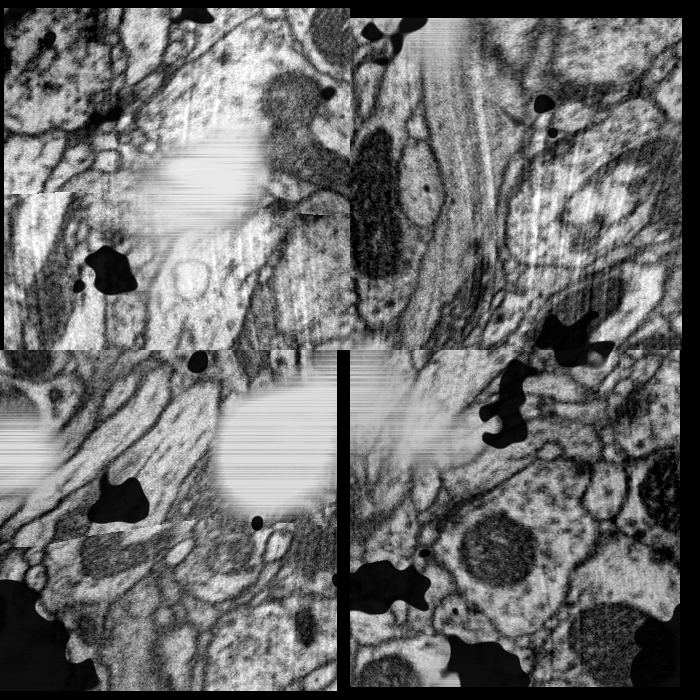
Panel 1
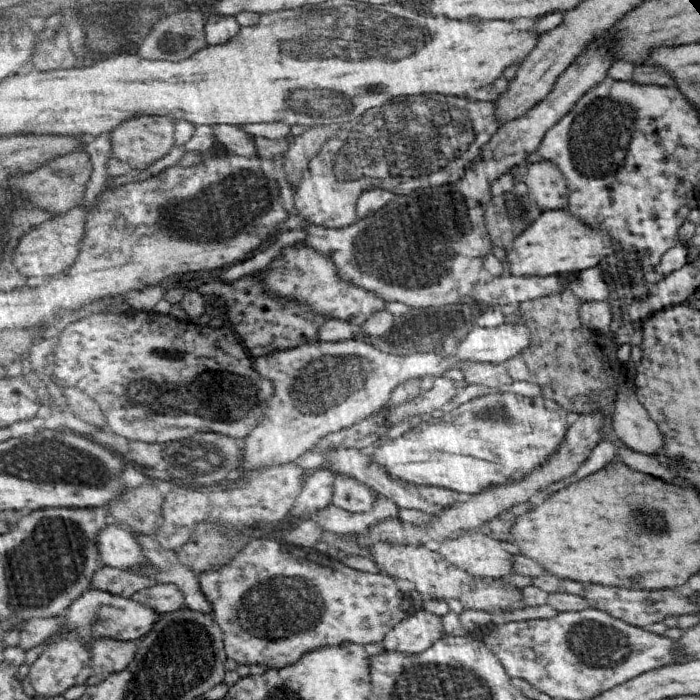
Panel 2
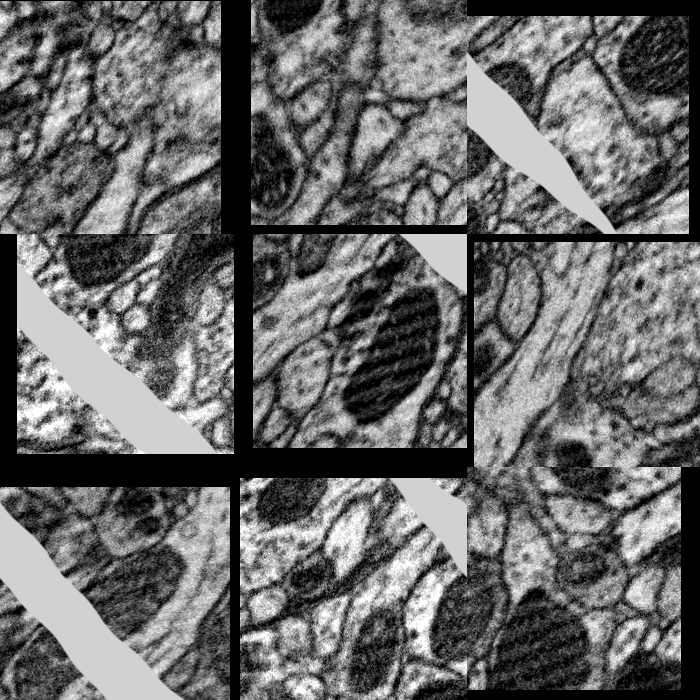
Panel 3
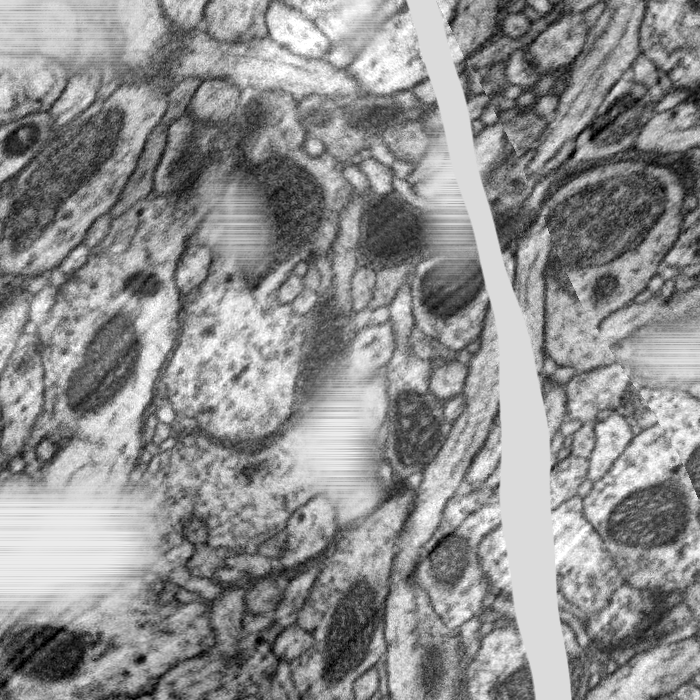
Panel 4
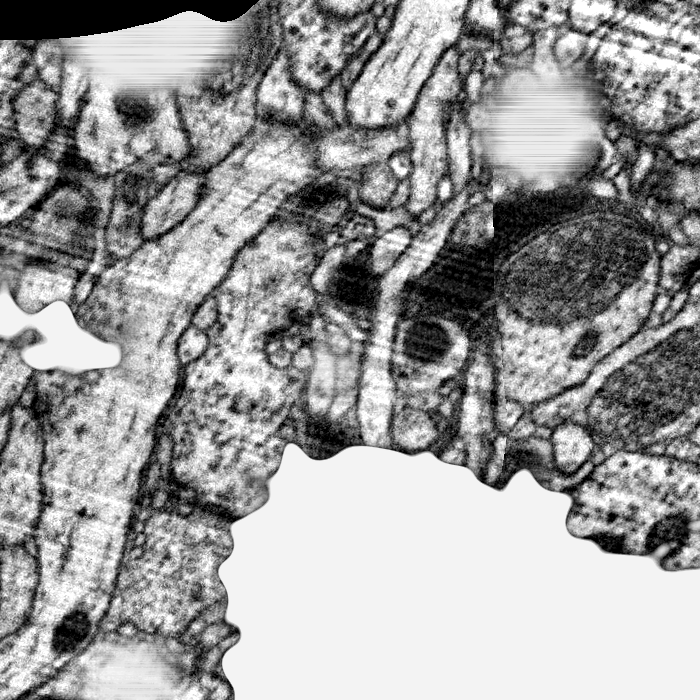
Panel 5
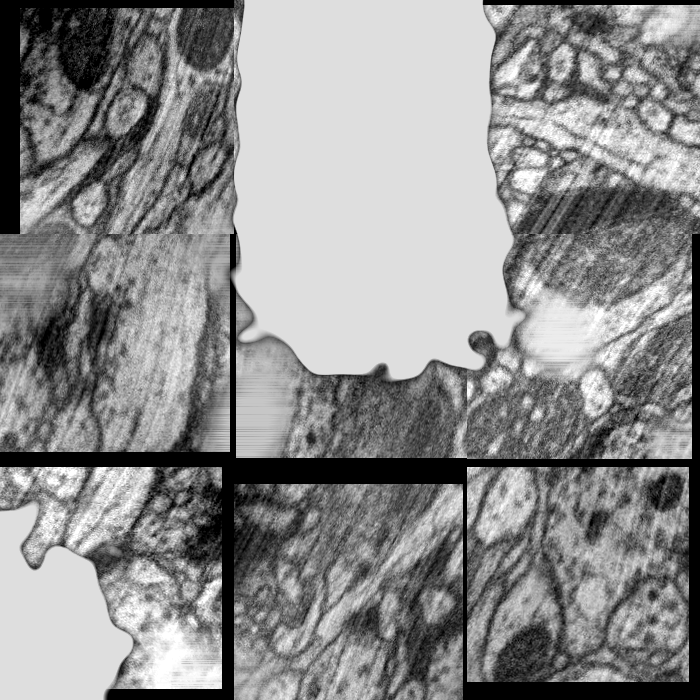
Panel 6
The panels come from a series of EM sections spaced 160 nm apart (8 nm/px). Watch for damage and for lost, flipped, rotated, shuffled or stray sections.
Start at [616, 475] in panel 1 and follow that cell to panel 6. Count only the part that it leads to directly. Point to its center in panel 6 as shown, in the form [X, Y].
[595, 388]

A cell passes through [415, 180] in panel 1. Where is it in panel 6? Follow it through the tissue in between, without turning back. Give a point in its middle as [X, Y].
[43, 534]

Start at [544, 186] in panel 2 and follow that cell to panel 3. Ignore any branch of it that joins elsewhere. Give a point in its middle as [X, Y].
[577, 515]

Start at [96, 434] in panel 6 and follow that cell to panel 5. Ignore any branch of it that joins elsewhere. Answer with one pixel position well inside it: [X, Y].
[19, 496]

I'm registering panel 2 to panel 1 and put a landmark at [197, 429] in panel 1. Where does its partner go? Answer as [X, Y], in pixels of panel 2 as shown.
[444, 62]

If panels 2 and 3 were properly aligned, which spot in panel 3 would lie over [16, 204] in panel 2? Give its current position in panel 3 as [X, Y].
[480, 293]

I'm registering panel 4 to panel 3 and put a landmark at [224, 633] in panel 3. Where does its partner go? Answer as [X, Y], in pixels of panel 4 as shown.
[162, 174]

